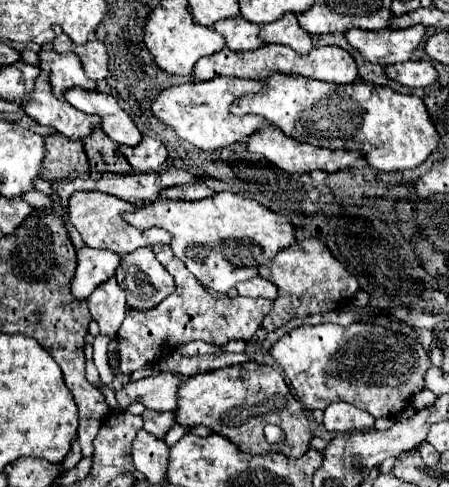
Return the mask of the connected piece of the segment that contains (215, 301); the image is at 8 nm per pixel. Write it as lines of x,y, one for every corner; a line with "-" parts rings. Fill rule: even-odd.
154,244
152,248
158,262
174,276
176,290
150,310
126,310
126,318
116,334
118,352
120,352
120,370
124,374
130,374
138,368
144,368
160,360
162,356
170,354
176,346
190,340
202,340
214,346
224,346
228,340
248,342
254,336
254,332
260,328
264,316
274,306
274,300
266,298
240,298
240,296
214,298
188,272
188,268
184,268
184,264
180,264
176,256
172,256
168,244

